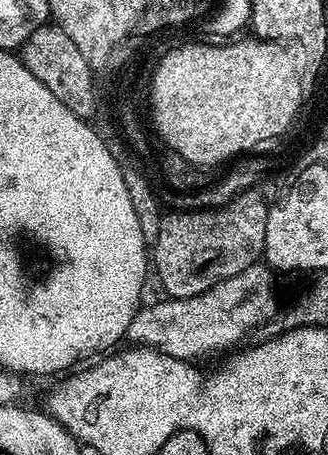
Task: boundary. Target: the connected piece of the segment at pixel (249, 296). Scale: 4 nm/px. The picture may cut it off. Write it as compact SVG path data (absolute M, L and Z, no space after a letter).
M268 265L248 266L243 272L207 288L207 292L190 298L168 297L163 304L141 306L129 325L128 341L186 360L198 360L204 354L225 350L243 341L276 312L277 286L273 277L274 271Z

